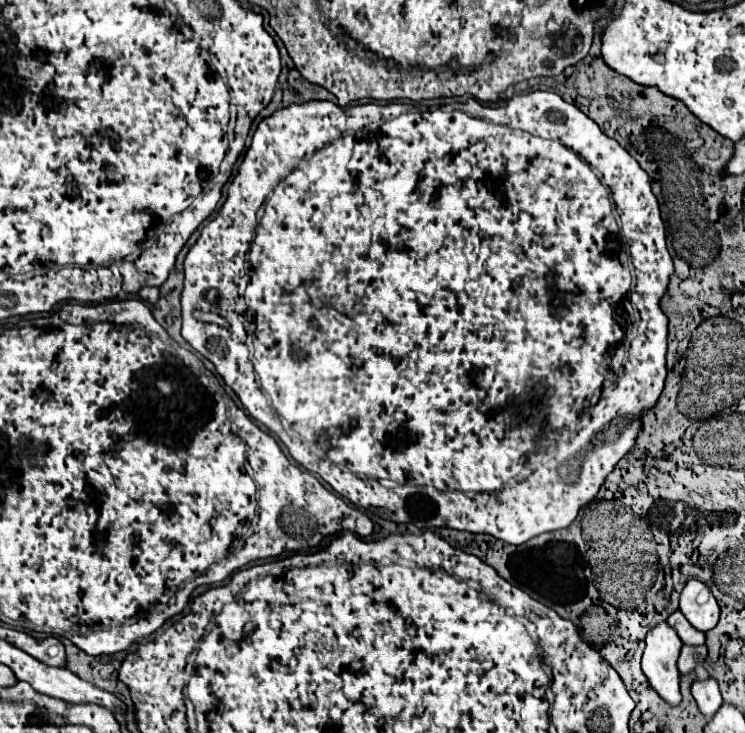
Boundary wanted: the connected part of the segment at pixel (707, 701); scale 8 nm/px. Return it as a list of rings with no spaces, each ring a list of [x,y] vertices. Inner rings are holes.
[[[711,677],[705,679],[705,681],[695,679],[691,683],[691,693],[693,693],[695,701],[697,701],[699,711],[705,717],[713,717],[717,713],[717,709],[723,705],[723,699],[721,699],[721,693],[719,693],[719,685]]]

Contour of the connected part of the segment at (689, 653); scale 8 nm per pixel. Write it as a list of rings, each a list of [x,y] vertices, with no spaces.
[[[683,645],[681,649],[681,655],[679,655],[679,661],[677,661],[677,667],[679,667],[679,673],[689,673],[693,671],[693,667],[697,663],[703,663],[707,657],[707,647],[705,645]]]

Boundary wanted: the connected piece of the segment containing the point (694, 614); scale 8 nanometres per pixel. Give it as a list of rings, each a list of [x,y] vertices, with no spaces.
[[[691,579],[685,583],[685,587],[681,591],[679,609],[683,611],[687,621],[699,631],[713,629],[717,625],[719,613],[721,613],[709,587],[697,579]]]

